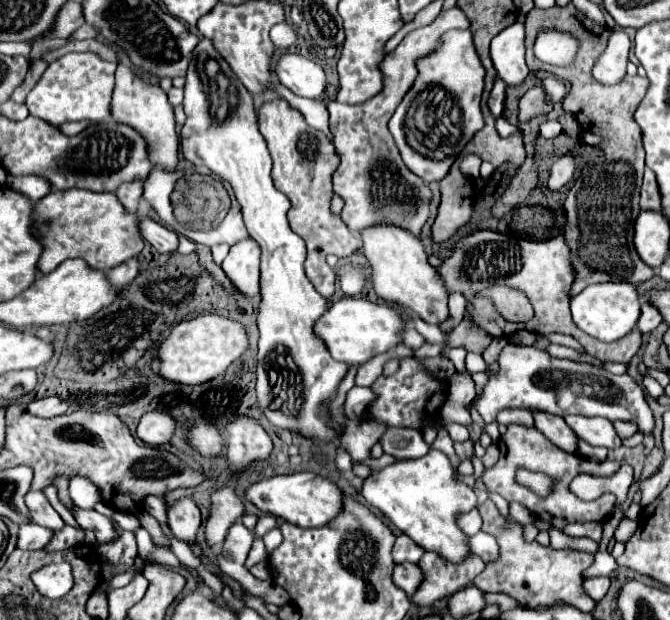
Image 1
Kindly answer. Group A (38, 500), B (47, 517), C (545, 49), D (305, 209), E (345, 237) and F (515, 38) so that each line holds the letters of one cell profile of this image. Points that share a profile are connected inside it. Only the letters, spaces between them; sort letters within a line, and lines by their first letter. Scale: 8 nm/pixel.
A B
C
D E
F

